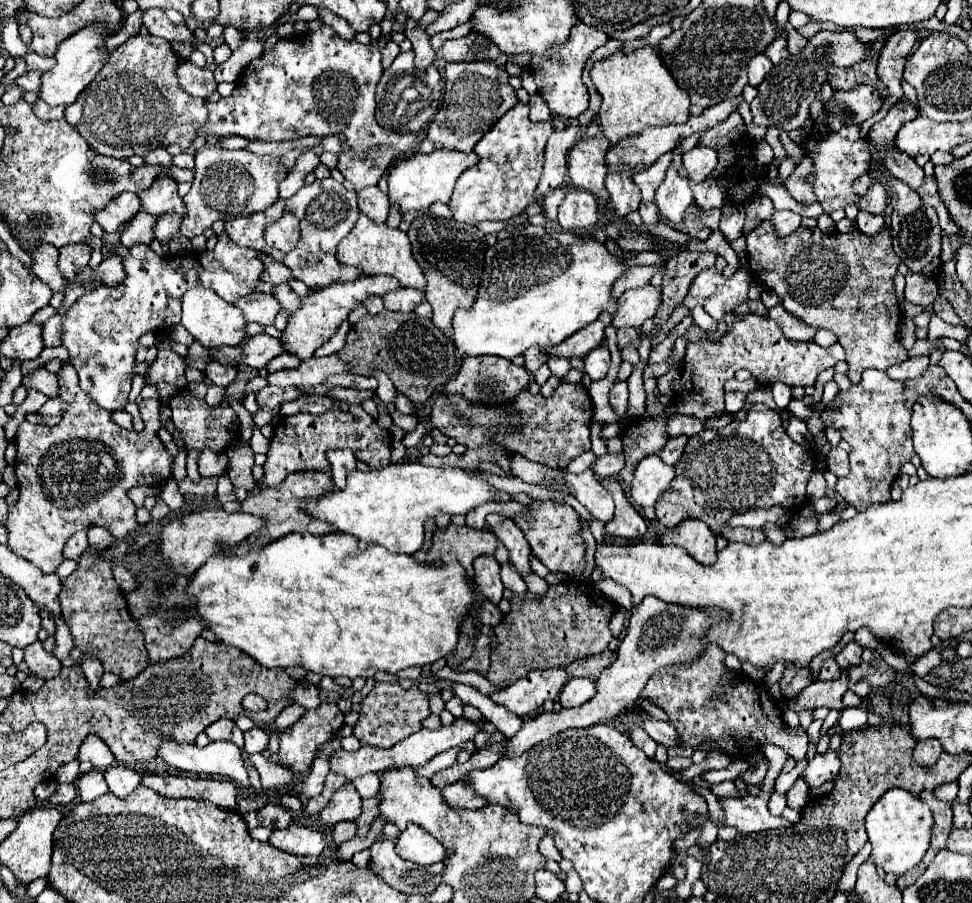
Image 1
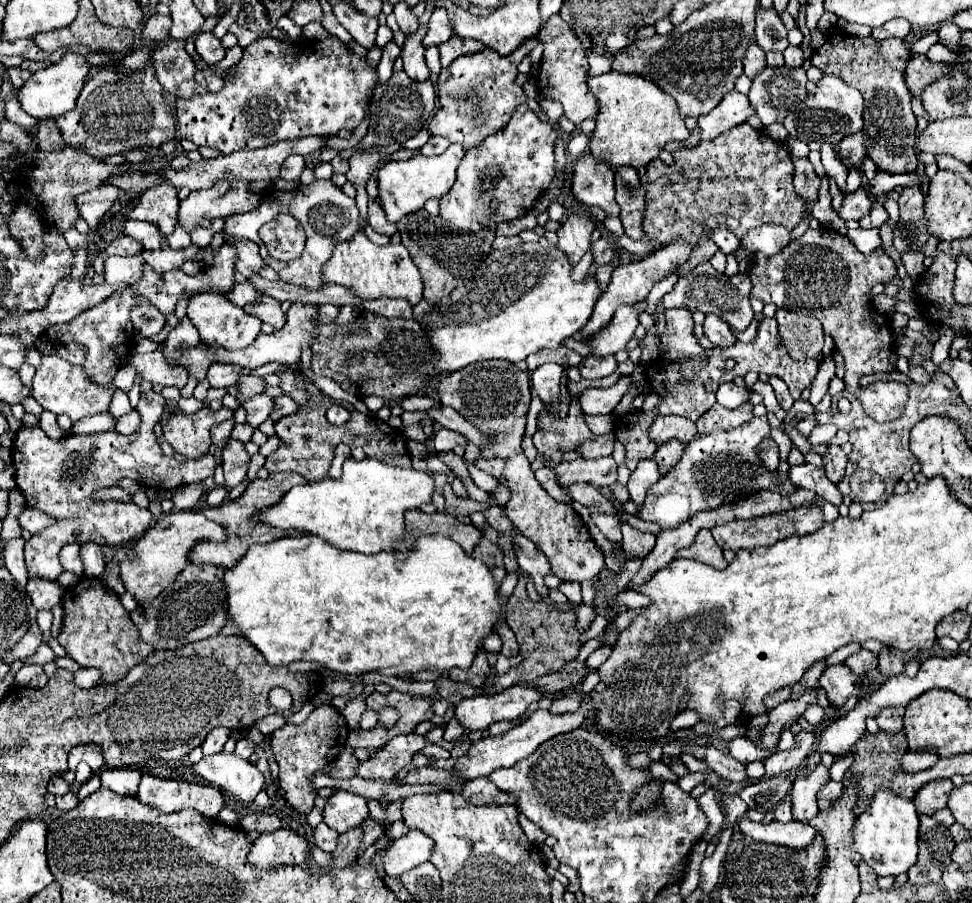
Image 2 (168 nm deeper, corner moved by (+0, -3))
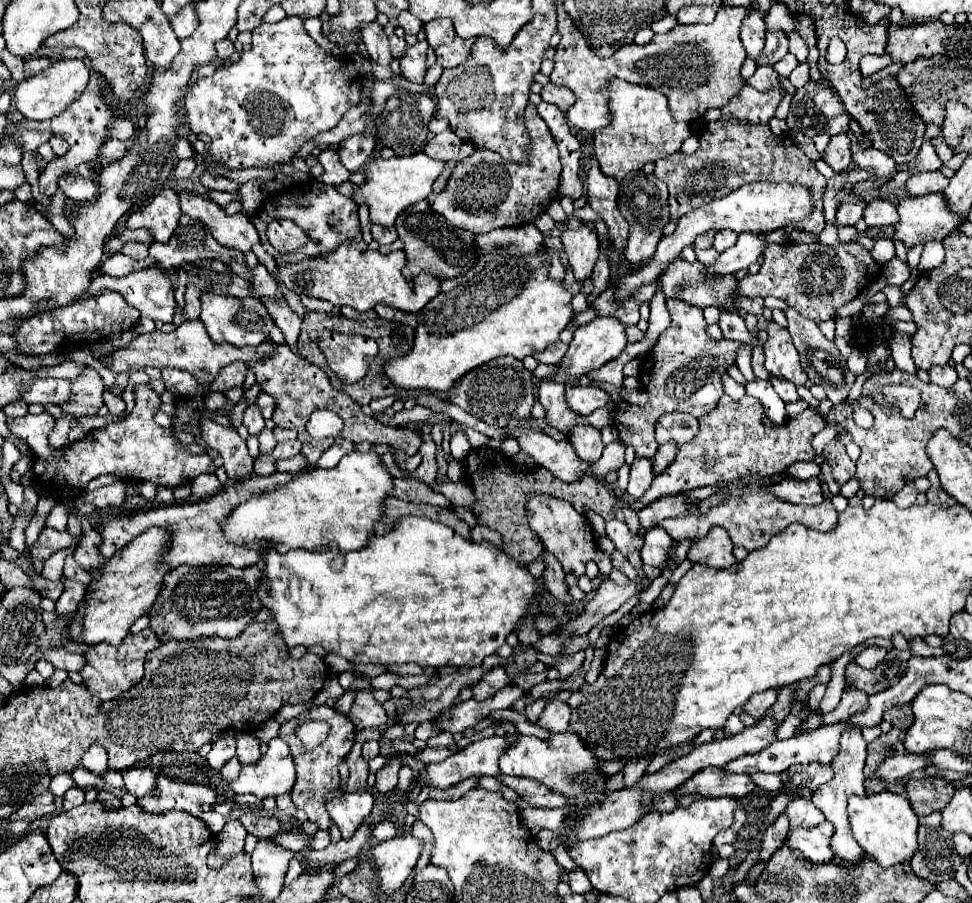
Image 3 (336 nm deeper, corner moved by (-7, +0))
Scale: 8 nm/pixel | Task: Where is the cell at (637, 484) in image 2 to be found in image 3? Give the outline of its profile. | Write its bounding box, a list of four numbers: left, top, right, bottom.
[626,457,652,499]

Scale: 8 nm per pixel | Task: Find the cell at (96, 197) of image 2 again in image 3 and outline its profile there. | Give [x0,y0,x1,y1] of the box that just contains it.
[58,175,98,201]

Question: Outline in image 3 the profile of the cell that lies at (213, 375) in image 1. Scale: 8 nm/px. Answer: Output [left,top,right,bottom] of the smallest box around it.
[212,361,248,391]

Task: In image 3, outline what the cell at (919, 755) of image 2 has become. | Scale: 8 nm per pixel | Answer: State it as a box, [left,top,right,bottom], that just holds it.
[876,753,928,783]

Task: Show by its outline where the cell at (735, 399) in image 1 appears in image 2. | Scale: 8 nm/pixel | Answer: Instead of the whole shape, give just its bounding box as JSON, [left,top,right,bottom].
[717,382,749,408]

